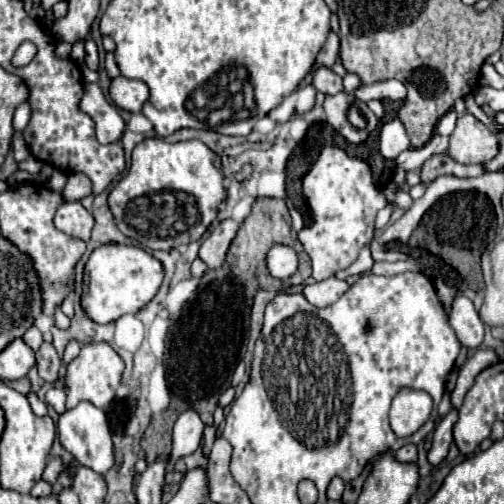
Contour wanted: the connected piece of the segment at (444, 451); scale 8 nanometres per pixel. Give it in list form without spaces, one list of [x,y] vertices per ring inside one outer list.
[[[452,409],[442,421],[440,425],[436,427],[434,431],[434,437],[432,437],[432,449],[428,451],[428,461],[430,465],[438,465],[446,455],[448,455],[448,449],[452,445],[452,427],[456,425],[458,421],[458,411]]]

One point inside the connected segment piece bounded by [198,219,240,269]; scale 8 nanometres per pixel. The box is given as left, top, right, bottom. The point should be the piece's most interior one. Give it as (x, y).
(212, 252)

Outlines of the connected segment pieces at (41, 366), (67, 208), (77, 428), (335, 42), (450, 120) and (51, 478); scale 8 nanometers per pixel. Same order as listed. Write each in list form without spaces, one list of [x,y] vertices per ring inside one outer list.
[[[42,343],[42,347],[36,351],[36,367],[38,367],[38,375],[46,383],[58,381],[58,377],[60,377],[58,373],[60,373],[60,367],[62,367],[62,359],[54,351],[52,343]]]
[[[74,201],[74,203],[62,203],[56,211],[56,217],[54,217],[54,225],[56,229],[76,237],[76,239],[82,239],[82,241],[88,241],[90,239],[90,231],[94,227],[94,219],[92,215],[82,207],[80,201]]]
[[[78,403],[74,409],[64,411],[58,419],[58,439],[64,449],[68,449],[76,461],[100,475],[104,475],[114,465],[114,451],[112,451],[112,435],[108,427],[108,419],[102,409],[94,407],[92,403]]]
[[[330,31],[328,39],[326,39],[326,43],[324,43],[324,47],[322,47],[322,51],[320,51],[318,57],[316,57],[314,67],[318,67],[318,65],[332,67],[332,65],[338,61],[338,51],[340,51],[340,37],[338,37],[336,31]]]
[[[452,109],[452,111],[448,111],[442,119],[440,119],[440,123],[438,123],[438,127],[436,127],[436,133],[440,133],[440,135],[450,135],[452,131],[454,131],[454,125],[456,125],[456,111]]]
[[[50,457],[50,459],[48,459],[48,463],[46,463],[46,469],[44,469],[42,479],[44,479],[44,481],[48,481],[48,483],[54,483],[62,469],[64,469],[62,459],[60,459],[60,457]]]

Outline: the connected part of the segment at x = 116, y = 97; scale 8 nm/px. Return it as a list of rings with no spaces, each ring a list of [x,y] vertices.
[[[120,75],[120,77],[112,79],[110,97],[118,107],[122,107],[130,113],[140,113],[142,105],[148,99],[148,87],[146,87],[146,83],[142,83],[138,79],[128,79],[128,77]]]

